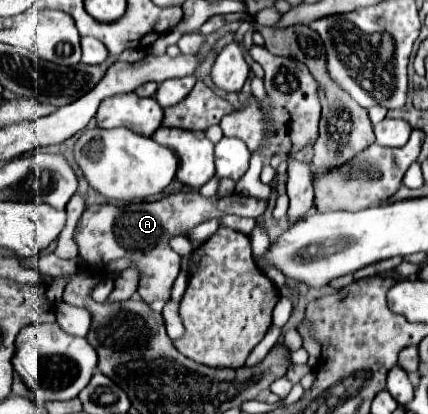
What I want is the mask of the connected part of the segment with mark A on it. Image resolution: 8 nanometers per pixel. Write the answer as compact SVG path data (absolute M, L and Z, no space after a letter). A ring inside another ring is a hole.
M178 192L172 196L164 196L154 202L132 202L126 206L102 204L90 206L84 210L82 218L76 226L76 244L84 264L88 266L106 266L118 258L130 258L134 266L140 270L140 286L138 294L146 304L154 300L170 300L172 284L180 272L180 256L170 248L168 240L176 234L184 234L186 230L212 220L224 214L258 218L264 214L268 202L250 198L250 196L226 196L226 198L204 198L200 192Z

